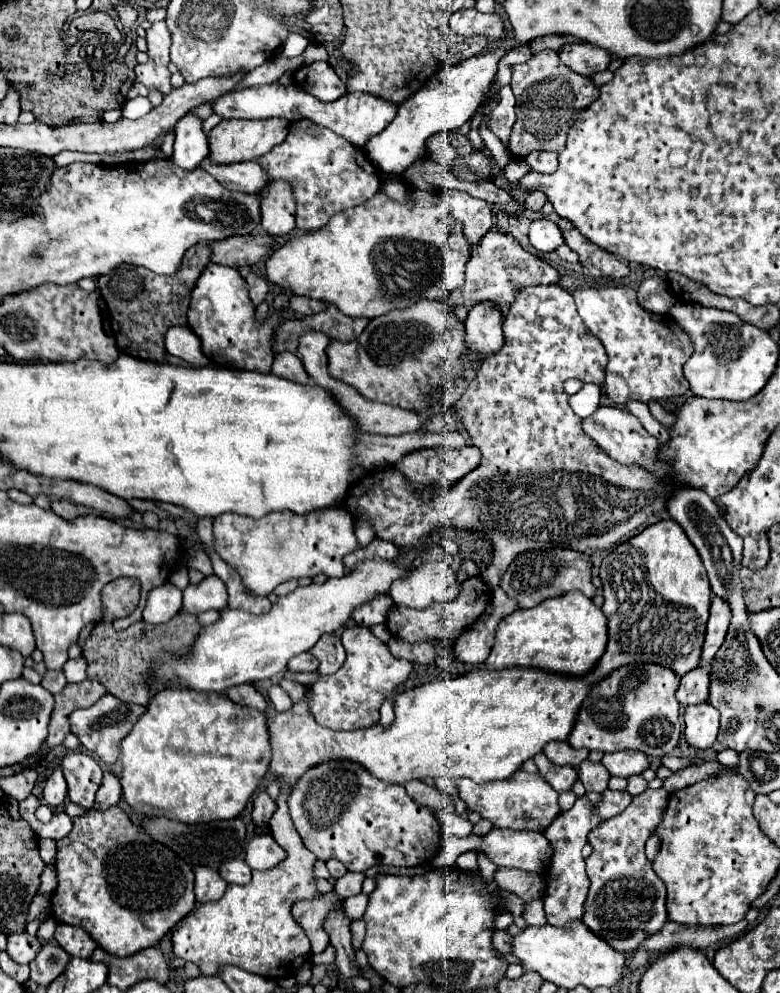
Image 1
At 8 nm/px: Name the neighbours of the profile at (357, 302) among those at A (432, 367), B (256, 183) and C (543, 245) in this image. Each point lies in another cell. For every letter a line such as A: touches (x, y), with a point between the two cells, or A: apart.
A: touches (407, 307)
B: apart
C: apart

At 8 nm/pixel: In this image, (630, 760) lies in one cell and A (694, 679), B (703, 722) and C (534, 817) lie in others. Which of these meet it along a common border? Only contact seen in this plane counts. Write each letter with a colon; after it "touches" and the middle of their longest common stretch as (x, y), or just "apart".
A: apart
B: apart
C: apart

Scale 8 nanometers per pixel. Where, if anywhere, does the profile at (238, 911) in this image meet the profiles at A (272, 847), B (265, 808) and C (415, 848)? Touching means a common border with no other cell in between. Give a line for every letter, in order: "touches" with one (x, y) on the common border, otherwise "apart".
A: touches (277, 863)
B: touches (273, 813)
C: touches (296, 828)

